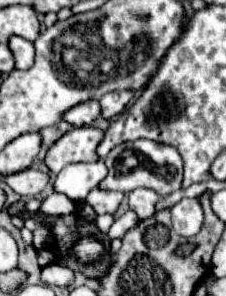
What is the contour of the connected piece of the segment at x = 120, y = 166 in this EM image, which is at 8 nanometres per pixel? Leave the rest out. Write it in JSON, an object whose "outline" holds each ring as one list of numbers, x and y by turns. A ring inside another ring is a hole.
{"outline":[[135,140,115,146,107,156,109,174,105,180,99,182,101,190,117,190,117,192,131,192,135,188,151,188,159,196,167,196,181,188,183,180,183,160,173,146,159,144,153,140]]}

